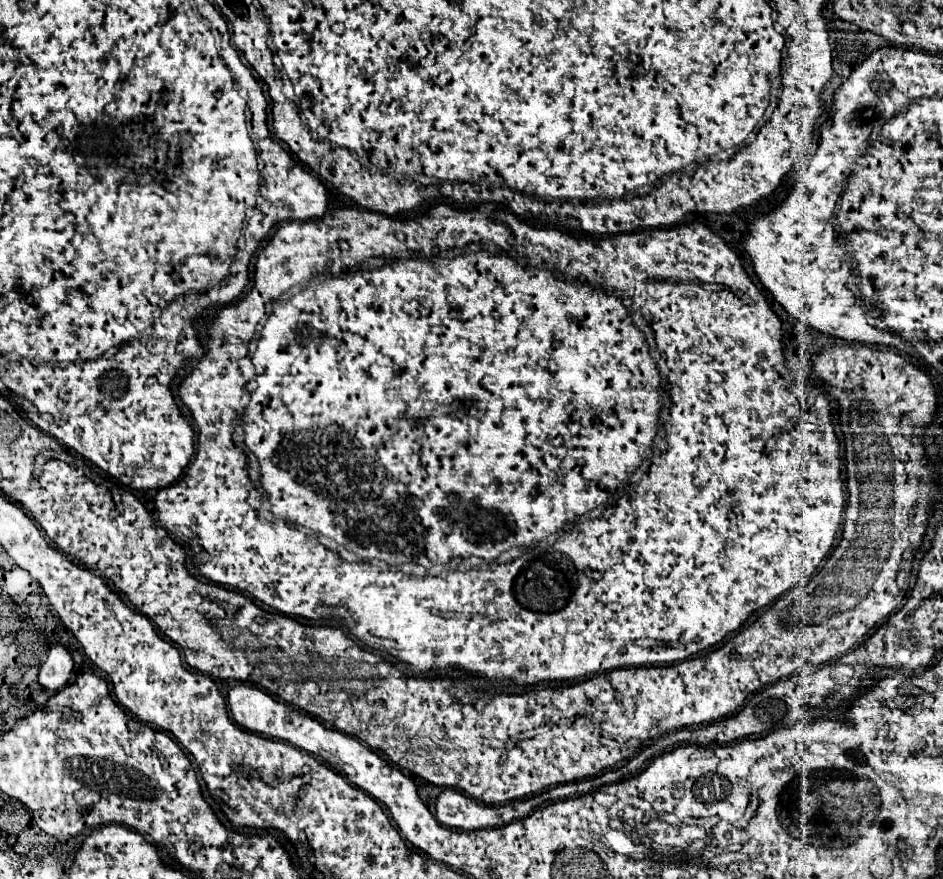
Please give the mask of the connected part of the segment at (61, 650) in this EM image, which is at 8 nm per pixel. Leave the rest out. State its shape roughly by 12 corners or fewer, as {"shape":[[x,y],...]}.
{"shape":[[65,646],[49,650],[39,684],[59,690],[69,684],[73,658]]}

